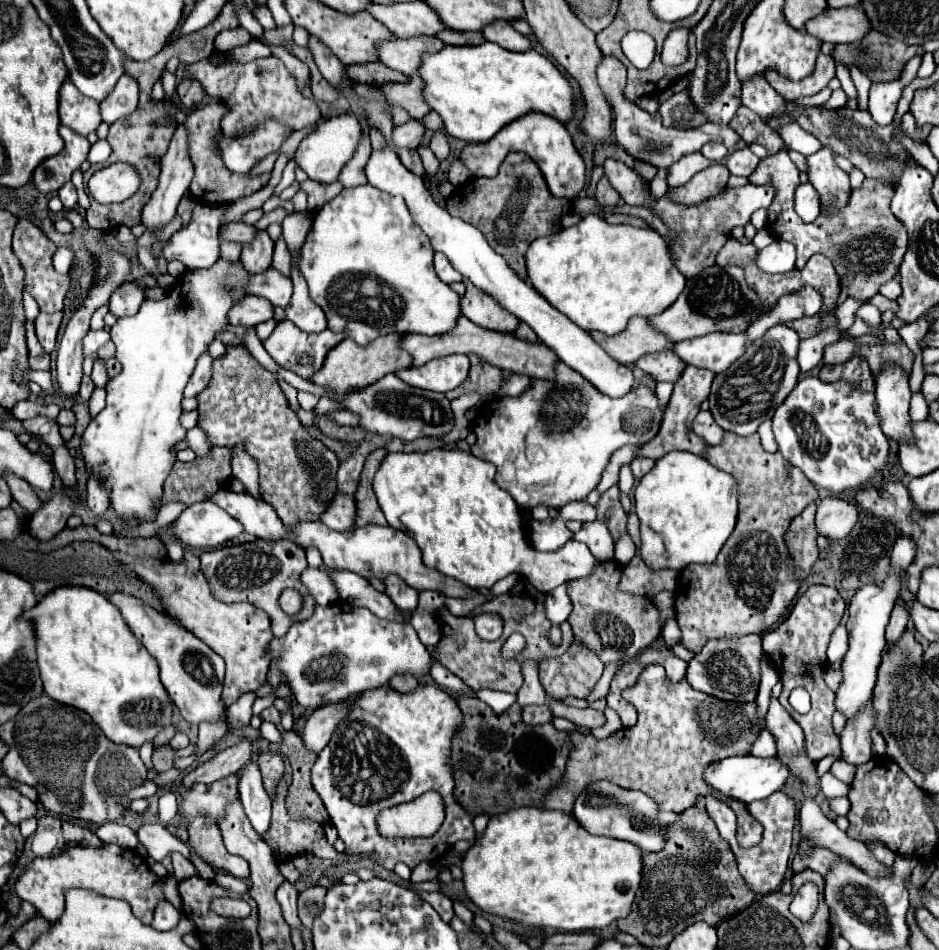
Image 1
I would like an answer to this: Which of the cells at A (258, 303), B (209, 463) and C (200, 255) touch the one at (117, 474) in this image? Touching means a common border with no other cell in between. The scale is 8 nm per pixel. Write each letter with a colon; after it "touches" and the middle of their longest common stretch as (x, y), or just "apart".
A: touches (231, 306)
B: touches (164, 481)
C: touches (204, 268)

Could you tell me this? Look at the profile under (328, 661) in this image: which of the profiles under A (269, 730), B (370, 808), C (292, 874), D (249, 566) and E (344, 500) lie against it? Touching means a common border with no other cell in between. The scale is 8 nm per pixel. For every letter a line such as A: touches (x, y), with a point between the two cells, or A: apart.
A: apart
B: touches (365, 691)
C: apart
D: touches (296, 622)
E: apart

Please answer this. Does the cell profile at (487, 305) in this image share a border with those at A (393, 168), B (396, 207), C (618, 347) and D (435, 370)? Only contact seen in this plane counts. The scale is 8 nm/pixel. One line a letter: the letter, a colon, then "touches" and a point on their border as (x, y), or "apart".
A: touches (491, 296)
B: touches (460, 306)
C: apart
D: apart

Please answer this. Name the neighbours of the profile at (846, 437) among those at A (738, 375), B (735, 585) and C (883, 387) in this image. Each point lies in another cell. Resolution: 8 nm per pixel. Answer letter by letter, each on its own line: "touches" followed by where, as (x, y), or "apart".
A: touches (786, 397)
B: touches (799, 470)
C: touches (878, 417)

